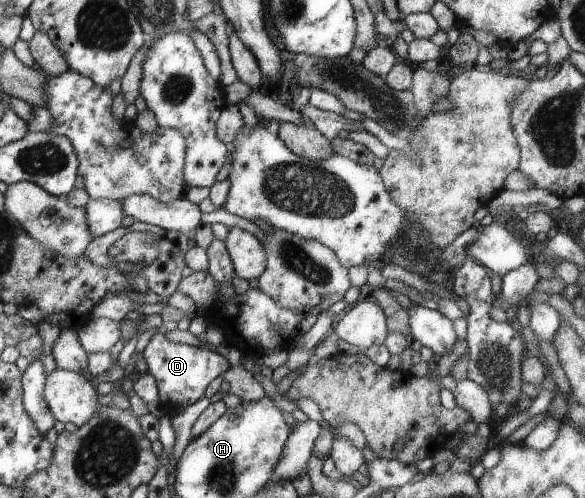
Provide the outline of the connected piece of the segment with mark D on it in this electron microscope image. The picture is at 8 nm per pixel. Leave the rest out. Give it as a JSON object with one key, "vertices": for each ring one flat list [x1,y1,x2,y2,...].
{"vertices":[[155,333,152,336,142,352,142,357,144,357,144,362,148,366,147,373,154,377,162,406,166,407,168,415,178,412,173,407,179,403,185,403,188,406,198,402,204,397,206,387,210,382,219,374,222,375,231,368,226,354,210,351,199,346,174,343,162,333]]}

